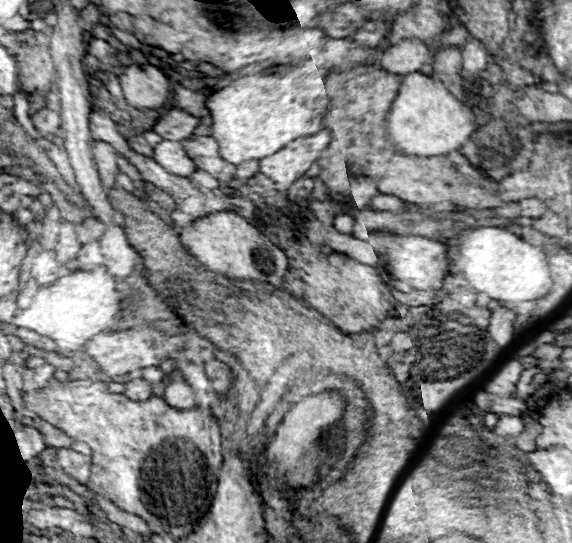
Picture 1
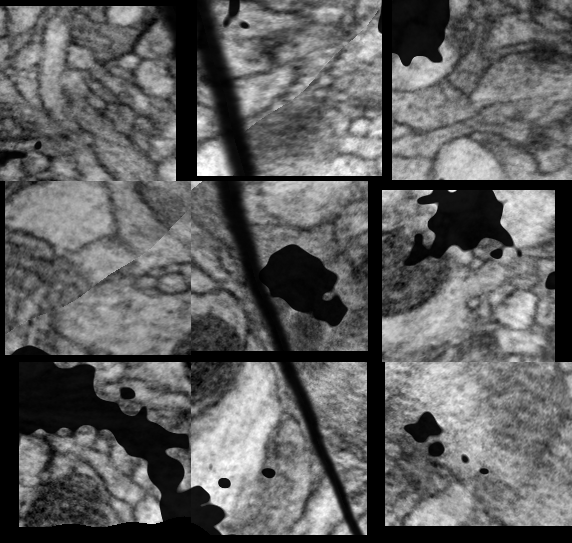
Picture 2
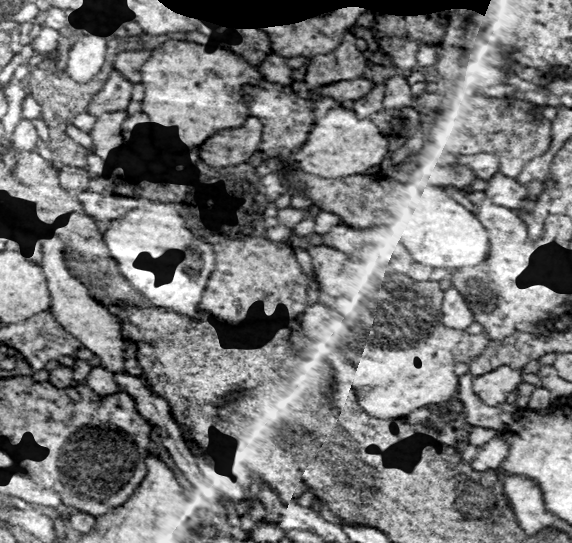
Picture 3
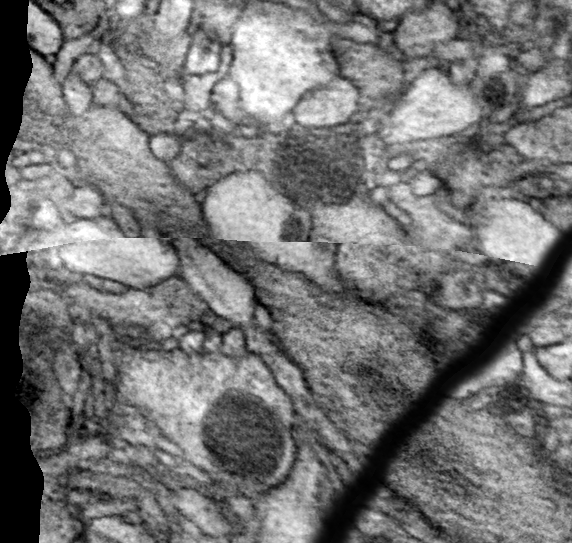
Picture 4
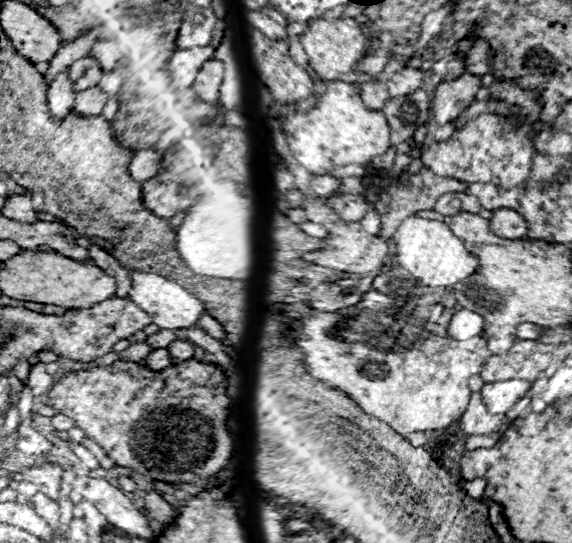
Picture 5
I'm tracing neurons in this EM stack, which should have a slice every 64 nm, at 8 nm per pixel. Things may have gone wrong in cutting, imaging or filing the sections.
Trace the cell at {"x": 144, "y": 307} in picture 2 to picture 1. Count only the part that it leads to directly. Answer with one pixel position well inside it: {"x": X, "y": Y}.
{"x": 147, "y": 463}

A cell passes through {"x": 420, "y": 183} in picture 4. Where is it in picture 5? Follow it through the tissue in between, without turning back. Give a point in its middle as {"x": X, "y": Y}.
{"x": 351, "y": 208}

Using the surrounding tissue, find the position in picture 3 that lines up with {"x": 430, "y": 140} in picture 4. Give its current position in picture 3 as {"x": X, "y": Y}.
{"x": 332, "y": 179}

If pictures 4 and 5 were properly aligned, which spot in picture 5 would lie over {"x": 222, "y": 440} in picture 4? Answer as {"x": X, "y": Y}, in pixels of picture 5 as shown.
{"x": 146, "y": 441}

